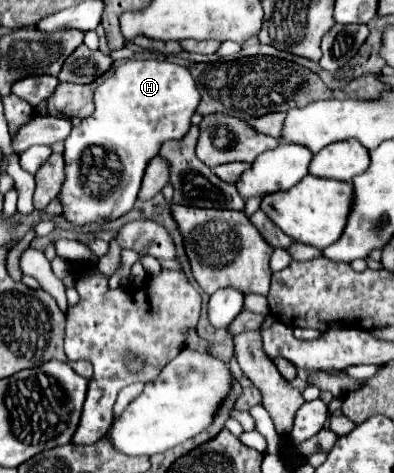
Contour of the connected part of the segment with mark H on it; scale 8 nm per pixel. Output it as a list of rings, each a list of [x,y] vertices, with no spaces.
[[[128,60],[118,66],[114,74],[108,74],[104,82],[94,92],[96,110],[92,116],[72,128],[70,136],[64,140],[64,160],[66,160],[66,180],[58,194],[62,204],[62,216],[72,226],[104,224],[116,220],[134,208],[142,174],[150,158],[158,154],[158,148],[166,140],[182,138],[190,128],[190,118],[200,102],[196,82],[188,68],[168,62],[168,60]]]

